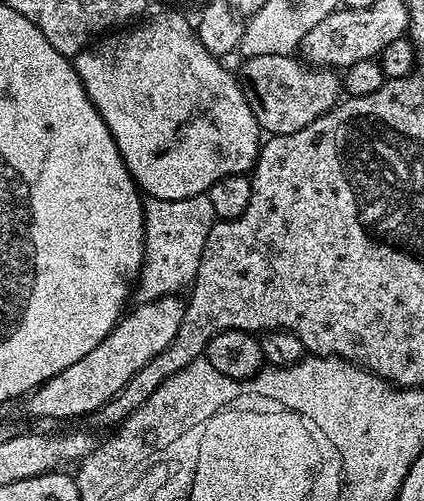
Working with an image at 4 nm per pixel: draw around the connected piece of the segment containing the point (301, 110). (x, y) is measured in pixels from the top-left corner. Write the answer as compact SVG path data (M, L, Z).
M290 54L253 56L242 64L237 70L239 86L260 131L268 135L301 132L305 124L313 124L341 101L341 78L334 69L304 64Z

